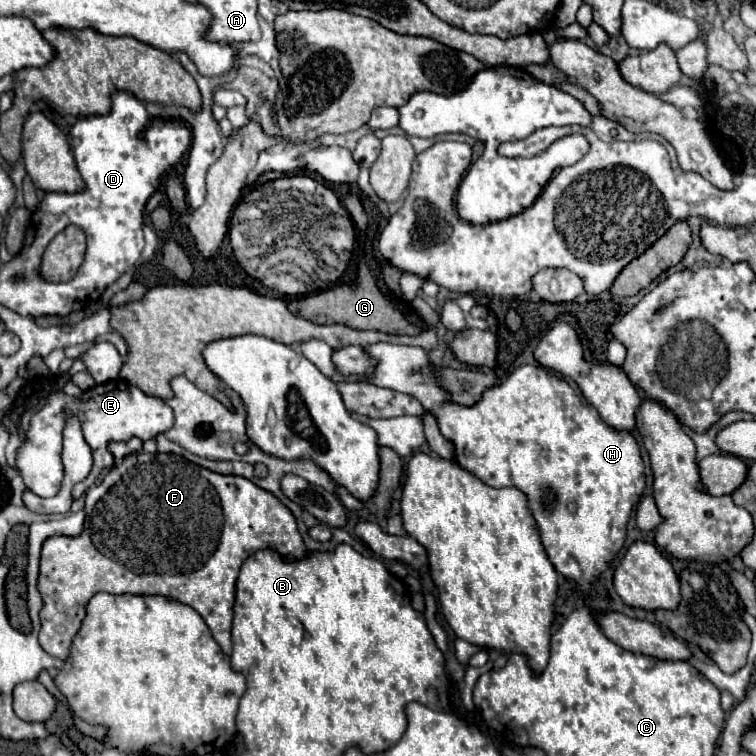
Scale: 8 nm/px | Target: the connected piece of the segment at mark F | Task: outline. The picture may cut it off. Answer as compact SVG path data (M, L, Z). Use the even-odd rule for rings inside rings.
M131 454L115 466L95 492L85 498L85 532L77 538L55 536L43 544L39 592L43 596L39 644L59 660L69 656L71 640L81 628L87 600L97 592L165 596L201 614L223 654L231 654L235 582L241 564L257 550L275 550L285 560L301 560L307 548L295 518L271 492L241 476L221 476L175 454Z

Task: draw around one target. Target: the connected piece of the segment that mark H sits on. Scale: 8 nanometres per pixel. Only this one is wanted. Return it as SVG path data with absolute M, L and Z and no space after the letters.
M309 340L301 342L299 350L305 358L309 358L325 376L335 382L369 382L381 388L391 388L409 396L415 396L425 412L435 416L439 432L453 442L455 446L455 462L477 476L483 484L493 488L515 486L519 488L527 500L529 510L535 518L539 538L547 558L553 568L573 582L575 590L589 592L593 584L601 578L607 566L617 558L619 550L625 544L625 528L631 516L633 506L639 502L639 496L645 488L643 480L643 460L639 454L639 446L629 432L617 432L609 428L595 408L581 404L575 390L555 376L551 370L535 364L519 366L511 372L511 376L493 388L489 388L481 402L471 408L459 404L435 404L431 402L429 390L435 390L433 380L427 376L431 368L429 356L421 348L399 346L399 344L369 344L363 350L371 360L375 360L375 368L363 376L345 376L331 362L331 348L325 342Z

